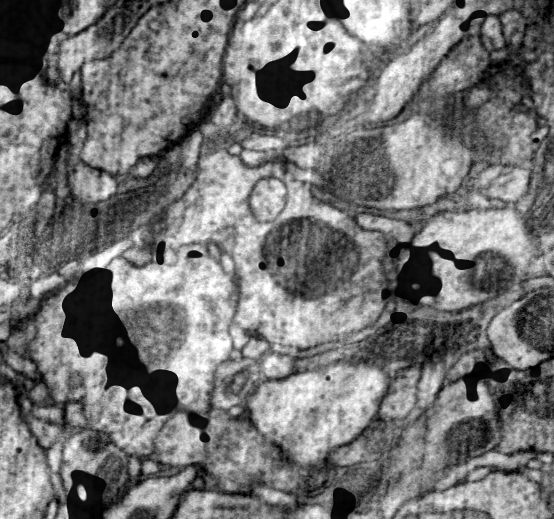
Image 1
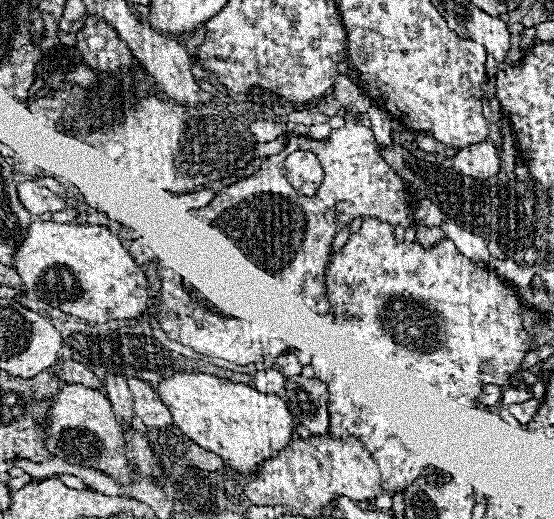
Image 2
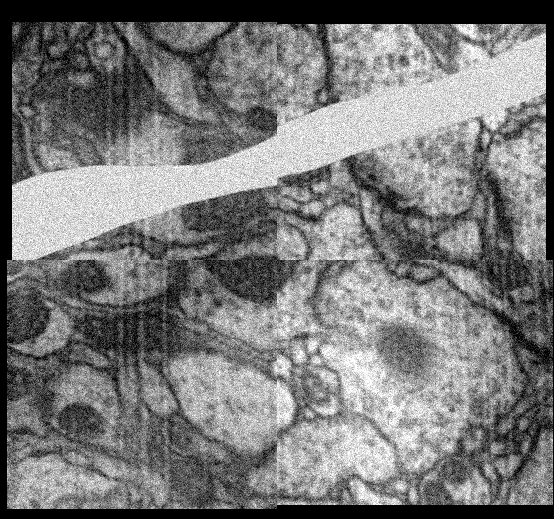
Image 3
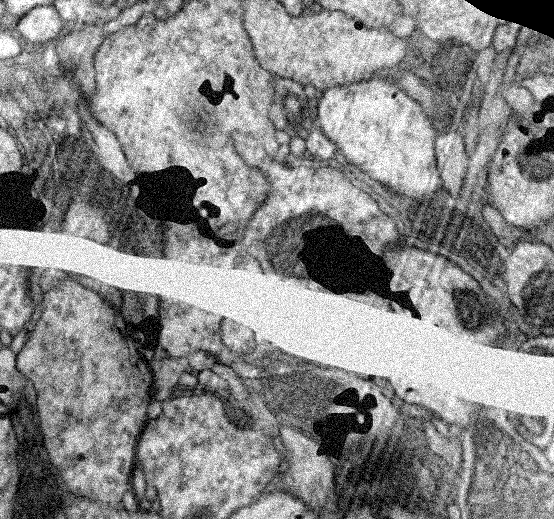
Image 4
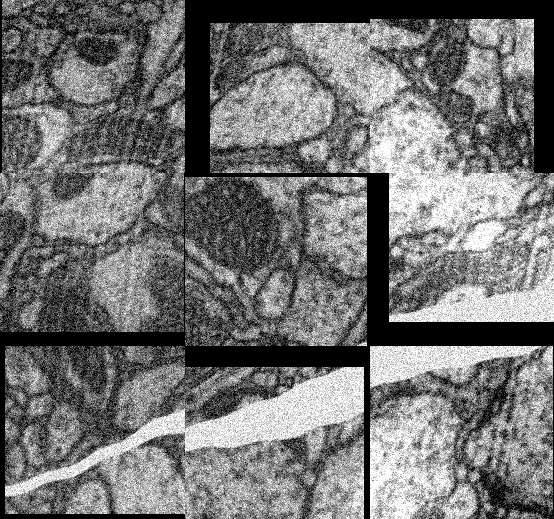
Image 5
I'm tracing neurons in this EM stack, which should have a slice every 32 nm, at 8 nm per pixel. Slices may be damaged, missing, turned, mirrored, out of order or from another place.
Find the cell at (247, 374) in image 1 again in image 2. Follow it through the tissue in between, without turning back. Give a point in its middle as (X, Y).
(309, 399)

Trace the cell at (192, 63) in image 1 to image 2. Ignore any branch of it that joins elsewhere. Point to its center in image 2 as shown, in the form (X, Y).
(412, 65)

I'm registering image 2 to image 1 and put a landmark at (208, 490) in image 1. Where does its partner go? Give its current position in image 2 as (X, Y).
(328, 518)

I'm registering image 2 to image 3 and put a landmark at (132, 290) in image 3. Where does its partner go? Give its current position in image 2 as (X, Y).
(113, 306)

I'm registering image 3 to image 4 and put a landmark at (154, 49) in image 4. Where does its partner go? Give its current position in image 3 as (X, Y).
(470, 395)

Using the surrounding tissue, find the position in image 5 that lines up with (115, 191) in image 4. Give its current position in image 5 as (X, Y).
(456, 262)

